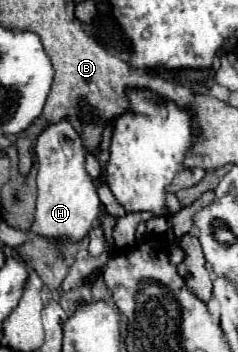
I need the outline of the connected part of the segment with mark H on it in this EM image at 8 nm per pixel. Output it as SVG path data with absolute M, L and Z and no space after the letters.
M69 121L49 125L37 139L37 211L33 221L33 233L51 241L83 241L91 229L91 223L99 217L101 201L93 187L91 177L85 171L85 151L81 137Z

